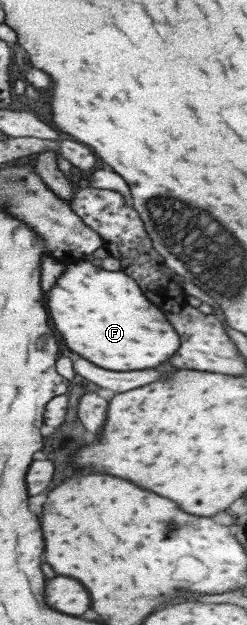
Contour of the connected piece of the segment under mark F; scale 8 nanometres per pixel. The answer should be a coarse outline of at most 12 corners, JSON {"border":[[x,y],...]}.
{"border":[[67,262],[47,296],[75,353],[155,368],[181,344],[123,270]]}

